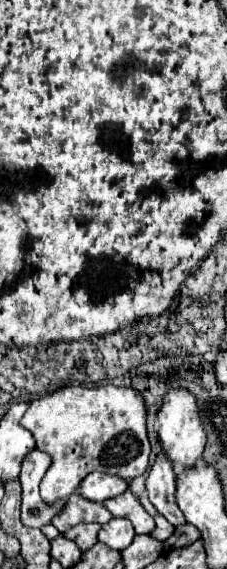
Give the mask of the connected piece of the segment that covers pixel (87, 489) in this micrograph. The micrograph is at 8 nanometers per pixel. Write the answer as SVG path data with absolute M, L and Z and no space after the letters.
M91 472L79 486L79 494L93 502L105 502L107 498L115 498L127 490L127 482L119 476L111 476L105 472Z

